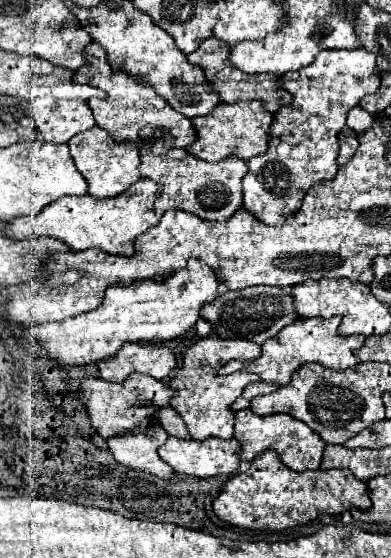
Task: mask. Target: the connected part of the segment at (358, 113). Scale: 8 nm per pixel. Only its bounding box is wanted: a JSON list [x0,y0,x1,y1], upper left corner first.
[346,107,374,133]

